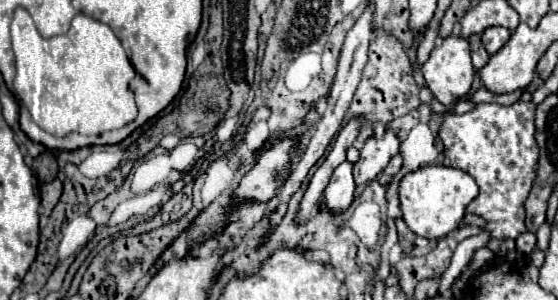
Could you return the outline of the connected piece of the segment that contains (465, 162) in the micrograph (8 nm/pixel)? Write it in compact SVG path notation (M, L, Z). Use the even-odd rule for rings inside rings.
M517 100L511 106L501 104L477 104L471 112L465 114L449 114L445 116L439 138L443 142L443 154L449 158L455 168L471 174L479 184L479 196L467 206L467 212L477 214L485 220L485 230L491 234L491 238L511 238L515 240L519 234L523 234L525 228L525 200L531 192L533 180L537 176L537 142L535 142L535 104Z

